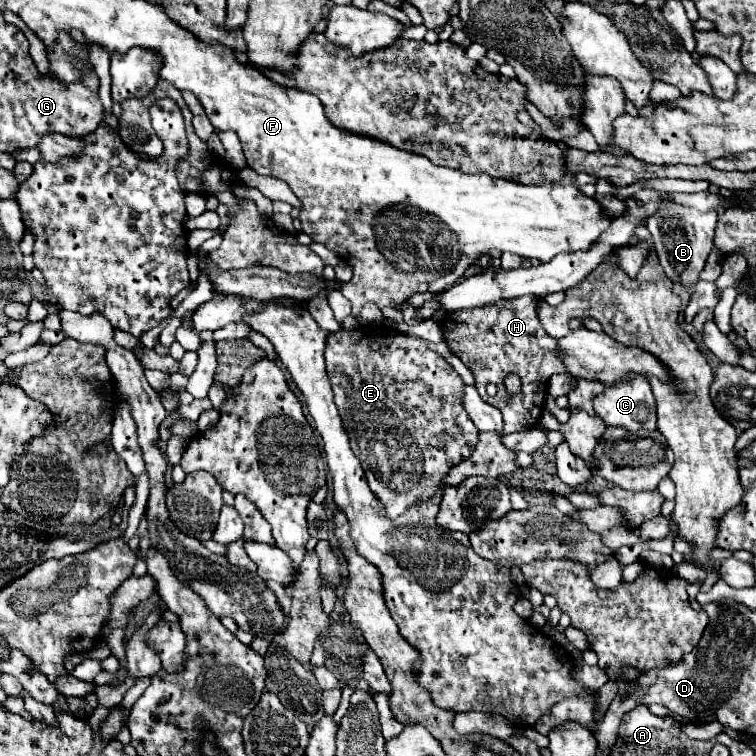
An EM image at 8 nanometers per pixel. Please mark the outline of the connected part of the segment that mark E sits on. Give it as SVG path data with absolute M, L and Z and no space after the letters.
M393 328L339 330L327 336L325 348L327 374L335 392L335 404L343 418L343 426L351 438L351 448L361 460L369 488L385 504L389 518L401 516L419 500L431 498L441 488L441 476L453 464L467 460L477 444L477 428L461 408L461 388L465 382L449 366L443 356L429 350L423 340L405 336Z

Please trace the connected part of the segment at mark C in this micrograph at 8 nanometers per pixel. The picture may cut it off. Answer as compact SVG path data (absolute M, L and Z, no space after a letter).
M631 374L629 380L617 380L617 384L611 384L605 388L595 400L593 400L595 412L605 420L609 426L623 426L631 434L637 434L639 430L655 430L657 428L657 414L655 414L655 396L651 392L651 386L645 376Z

